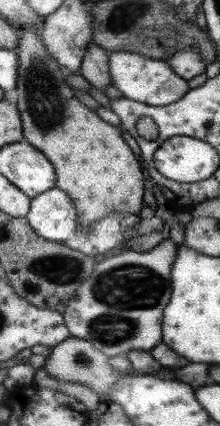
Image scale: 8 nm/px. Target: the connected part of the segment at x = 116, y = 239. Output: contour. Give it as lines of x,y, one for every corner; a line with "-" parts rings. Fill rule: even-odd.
52,188
30,199
30,206
25,219
30,228
44,240
64,244
66,248
78,250
84,256
96,256
96,254
104,254
110,250
115,252
127,248
132,236
124,234
124,230
135,225
141,218
139,213
124,214
124,216
108,214
108,216
102,216
98,222
94,222
86,228
78,228
76,226
77,213
72,200
62,190

